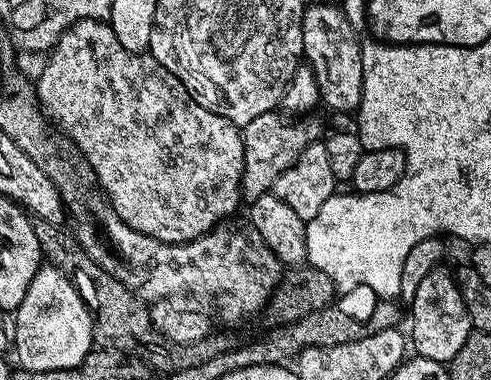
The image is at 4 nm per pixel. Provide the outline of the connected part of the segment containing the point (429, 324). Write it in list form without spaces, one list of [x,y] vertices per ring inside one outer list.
[[[439,269],[424,277],[420,289],[416,289],[416,297],[408,305],[408,325],[409,321],[412,347],[413,350],[414,347],[418,350],[415,352],[421,358],[449,364],[456,357],[456,353],[460,353],[460,345],[468,341],[472,328],[464,297],[460,297],[458,280],[451,272],[449,275],[445,269]]]

